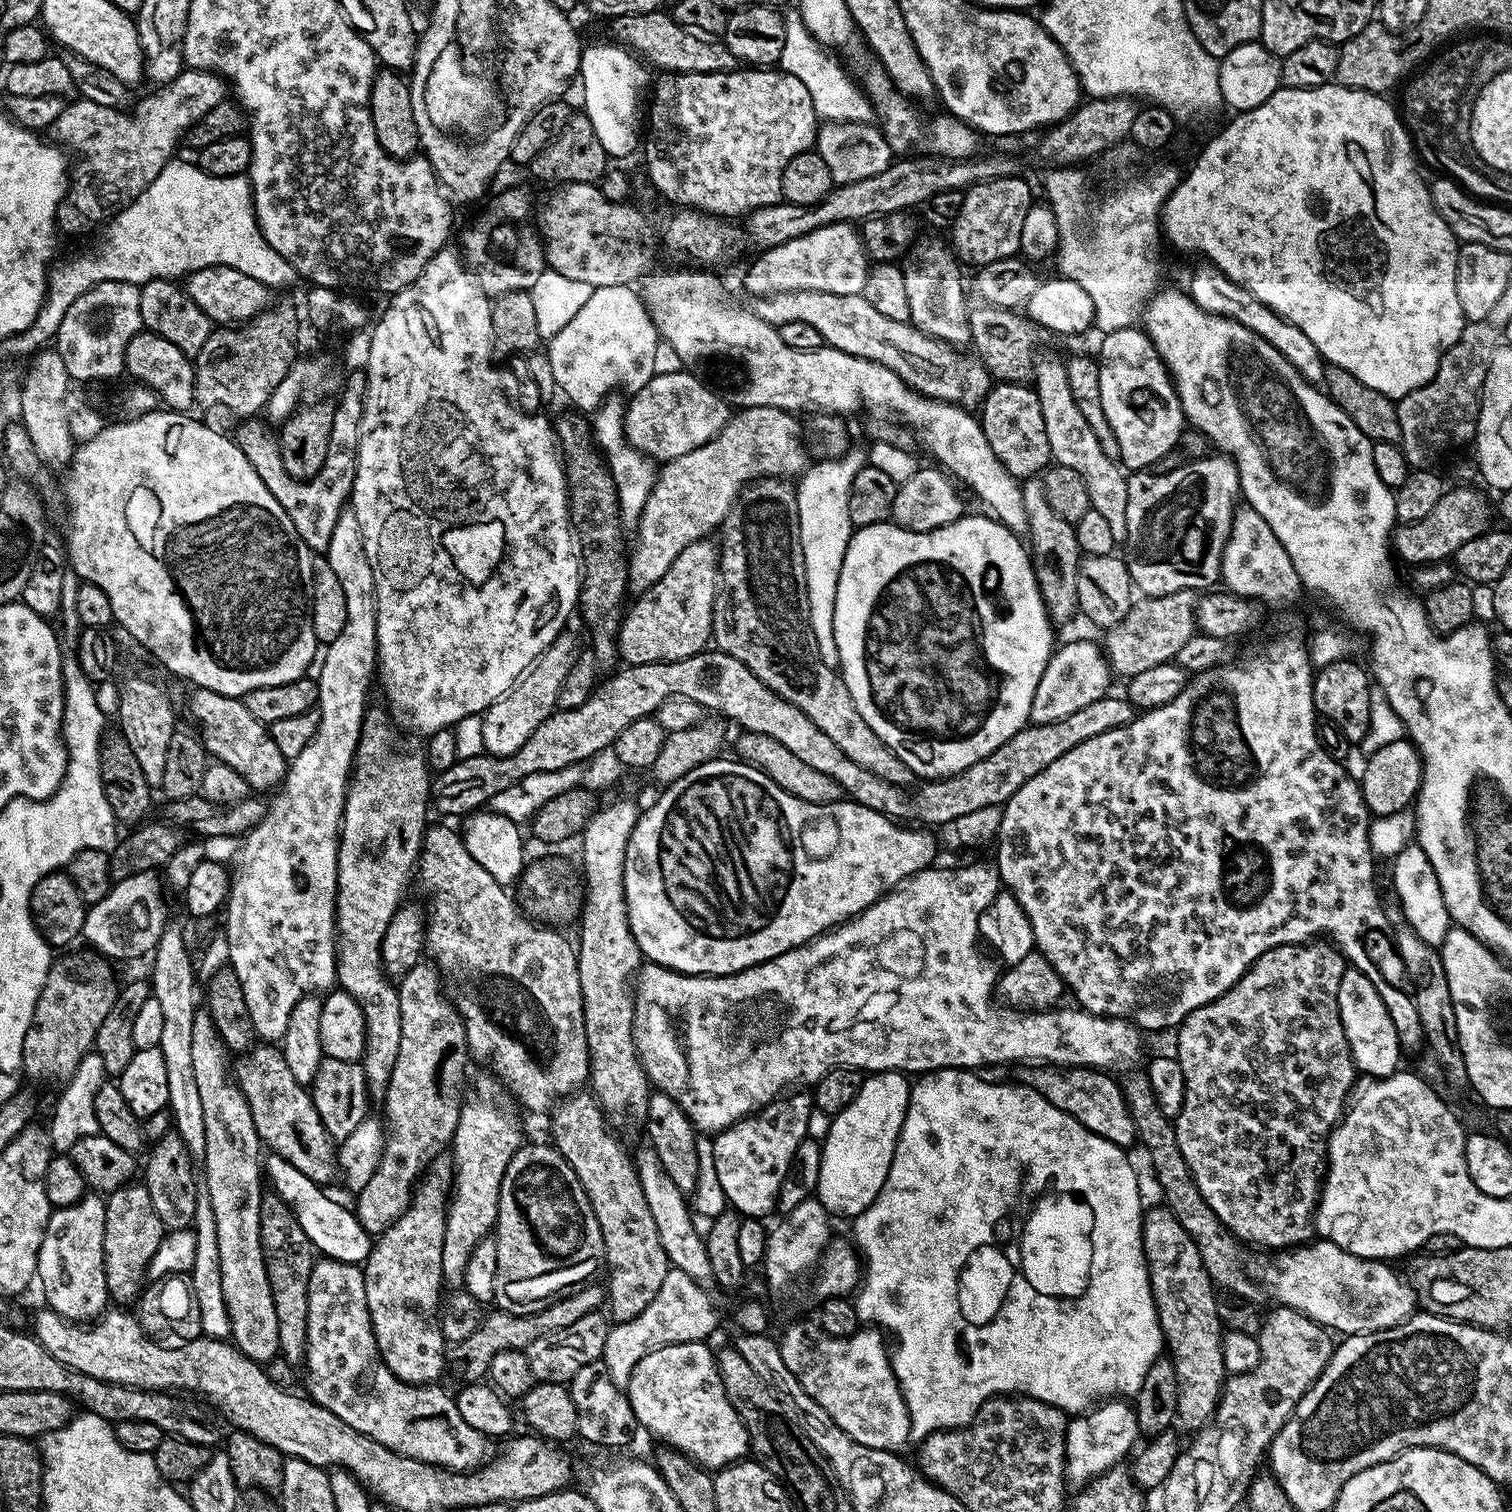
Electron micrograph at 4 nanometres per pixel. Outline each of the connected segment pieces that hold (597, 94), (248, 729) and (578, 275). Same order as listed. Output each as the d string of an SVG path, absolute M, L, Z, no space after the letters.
M615 43L592 44L580 54L580 71L578 85L584 91L583 115L590 118L590 126L594 126L594 134L598 134L598 142L602 142L602 150L610 158L628 156L637 151L642 140L642 117L646 112L646 97L650 92L648 72L643 60Z
M193 687L188 696L188 712L197 724L200 743L209 757L225 764L230 770L238 770L246 778L249 789L272 788L283 781L286 775L284 755L278 751L274 738L270 738L268 725L258 722L250 710L246 710L243 699L223 696L214 690Z
M565 184L555 189L557 192L538 208L538 231L544 241L544 254L546 264L551 271L566 274L566 278L574 278L577 282L590 282L592 289L604 286L622 286L623 284L635 285L641 278L647 277L653 271L652 263L656 260L656 232L652 229L650 221L644 217L640 208L635 208L632 202L616 203L603 197L596 184Z

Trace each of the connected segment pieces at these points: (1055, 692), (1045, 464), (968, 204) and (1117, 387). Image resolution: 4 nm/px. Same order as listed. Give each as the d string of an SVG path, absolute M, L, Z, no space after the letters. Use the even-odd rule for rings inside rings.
M1072 640L1053 651L1052 657L1048 660L1046 670L1038 682L1038 690L1034 690L1034 698L1030 702L1029 721L1033 724L1049 724L1058 722L1062 718L1070 718L1077 710L1082 710L1089 702L1098 702L1109 691L1108 683L1114 680L1114 673L1108 667L1108 657L1105 656L1103 647L1092 640Z
M1000 382L989 387L978 419L984 427L986 442L990 442L990 450L998 454L998 462L1002 462L1012 476L1036 478L1049 467L1052 451L1046 438L1046 422L1042 422L1042 406L1035 387L1024 382Z
M1019 175L987 180L964 192L962 210L951 221L951 247L965 265L979 266L995 260L1005 260L1020 252L1022 221L1032 208L1032 188Z
M1133 326L1115 330L1105 335L1100 341L1100 389L1102 390L1102 410L1106 410L1106 422L1110 422L1110 430L1114 430L1114 438L1118 438L1120 451L1119 463L1128 470L1148 470L1156 464L1168 451L1175 449L1180 443L1180 434L1186 427L1184 411L1176 393L1176 385L1164 365L1164 360L1152 344L1147 332Z

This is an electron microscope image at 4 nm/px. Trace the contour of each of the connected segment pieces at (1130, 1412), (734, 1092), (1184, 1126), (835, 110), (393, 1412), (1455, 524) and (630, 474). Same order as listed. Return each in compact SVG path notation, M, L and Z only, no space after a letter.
M1109 1398L1099 1406L1069 1419L1068 1433L1064 1439L1067 1479L1088 1482L1111 1468L1117 1467L1123 1461L1120 1459L1128 1451L1129 1453L1133 1451L1132 1443L1135 1442L1136 1436L1140 1435L1136 1409L1124 1398Z
M968 864L965 868L936 867L929 866L914 873L900 887L893 888L887 896L882 896L873 902L865 912L860 912L852 919L844 921L840 927L825 932L823 936L817 936L809 944L798 946L786 954L778 954L778 958L767 960L758 966L750 966L738 974L687 976L664 968L661 964L645 963L634 980L637 1005L665 1004L668 1007L668 1016L664 1012L644 1012L644 1010L636 1013L636 1049L640 1055L644 1073L648 1075L649 1085L655 1091L670 1094L670 1098L674 1098L674 1102L682 1106L692 1125L701 1133L715 1134L731 1124L737 1124L744 1117L759 1112L761 1108L777 1099L783 1093L780 1092L783 1088L790 1087L792 1083L815 1085L816 1081L821 1080L831 1068L858 1068L868 1074L890 1071L923 1074L936 1072L939 1068L980 1070L983 1064L1012 1064L1011 1066L1063 1064L1070 1068L1111 1070L1116 1074L1124 1074L1135 1069L1132 1067L1139 1062L1140 1055L1144 1052L1144 1044L1140 1041L1141 1029L1129 1021L1096 1016L1093 1012L1086 1012L1079 1006L1071 1006L1072 1008L1060 1006L1047 1012L1022 1012L994 1002L998 972L976 953L976 935L980 932L980 924L982 928L982 917L991 909L994 898L1002 890L1000 874L995 867L988 865L987 868L984 864Z
M1320 942L1283 944L1266 950L1266 954L1262 954L1242 974L1242 978L1238 978L1235 986L1223 992L1217 1000L1191 1012L1178 1025L1175 1033L1174 1055L1180 1061L1182 1074L1186 1078L1186 1098L1182 1102L1182 1110L1174 1118L1178 1150L1182 1150L1186 1166L1190 1166L1202 1198L1237 1241L1245 1245L1248 1243L1257 1244L1260 1248L1272 1248L1271 1250L1291 1250L1313 1239L1316 1203L1320 1200L1322 1177L1326 1171L1329 1133L1340 1123L1350 1100L1348 1091L1351 1090L1356 1076L1358 1077L1358 1069L1352 1060L1352 1051L1344 1033L1338 1006L1338 986L1346 967L1344 953L1331 942L1316 943Z
M785 11L783 17L786 41L782 48L779 69L798 78L806 86L817 117L829 123L869 123L873 119L874 106L861 85L854 84L842 68L842 62L810 35L799 11Z
M320 1258L312 1265L312 1273L310 1274L310 1286L308 1287L308 1317L306 1318L306 1369L308 1368L308 1389L307 1395L316 1403L322 1405L326 1410L330 1410L330 1414L338 1414L338 1418L342 1418L342 1422L346 1422L346 1426L354 1426L354 1430L358 1430L362 1434L366 1434L370 1438L374 1438L374 1442L382 1442L382 1446L386 1446L390 1450L394 1450L403 1456L409 1456L415 1460L421 1460L427 1464L437 1464L439 1468L450 1468L453 1472L470 1472L477 1468L483 1468L486 1461L493 1455L493 1441L489 1437L483 1436L478 1430L474 1430L474 1426L467 1424L462 1419L462 1414L458 1414L458 1406L455 1399L451 1395L440 1389L439 1383L434 1384L407 1384L396 1377L393 1372L386 1366L386 1362L380 1357L378 1350L378 1342L374 1338L374 1326L370 1322L370 1310L368 1309L368 1299L366 1298L366 1286L364 1285L364 1270L359 1264L347 1264L346 1262L338 1262L337 1260L329 1260Z
M1476 486L1449 487L1438 498L1434 510L1413 524L1400 524L1390 537L1391 547L1395 555L1411 566L1422 564L1438 564L1447 561L1462 546L1462 542L1470 542L1470 538L1478 538L1478 534L1489 531L1492 516L1488 513L1488 500Z
M616 394L607 395L600 407L591 413L590 423L592 439L595 440L604 463L608 465L608 472L616 483L621 521L625 525L632 526L639 521L642 510L646 506L646 498L650 498L652 487L656 484L658 464L652 457L642 454L637 448L630 446L624 433L626 404L623 399L620 401L617 396Z

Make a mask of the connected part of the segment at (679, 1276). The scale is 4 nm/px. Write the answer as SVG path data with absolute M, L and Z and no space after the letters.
M669 1267L666 1282L662 1282L662 1290L658 1290L658 1294L654 1294L654 1302L650 1302L650 1306L646 1306L646 1310L642 1310L642 1314L638 1314L638 1318L622 1320L609 1327L602 1362L608 1367L612 1381L621 1386L627 1385L634 1366L638 1366L638 1362L642 1362L642 1358L646 1358L646 1354L650 1354L662 1346L707 1341L709 1339L707 1336L716 1328L716 1308L712 1305L708 1293L710 1293L709 1289L700 1285L694 1278L690 1278L690 1275L676 1267Z

